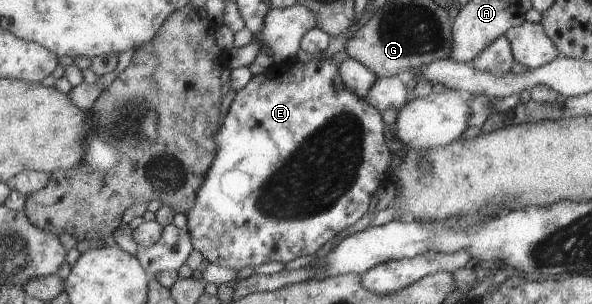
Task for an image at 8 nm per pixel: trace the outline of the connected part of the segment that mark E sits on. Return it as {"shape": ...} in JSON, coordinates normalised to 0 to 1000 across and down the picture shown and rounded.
{"shape":[[[529,188],[517,207],[508,207],[502,194],[488,194],[483,204],[466,194],[448,234],[426,247],[417,280],[399,299],[387,359],[360,451],[363,516],[329,635],[326,681],[313,701],[313,757],[323,783],[326,822],[336,826],[346,859],[367,872],[367,878],[402,888],[410,878],[427,882],[454,859],[481,868],[502,845],[525,839],[583,747],[596,740],[603,720],[613,714],[620,701],[627,645],[639,612],[647,615],[659,602],[657,556],[664,526],[650,457],[647,457],[650,451],[647,444],[649,411],[644,375],[640,375],[642,365],[630,359],[617,322],[603,319],[579,280],[579,266],[574,260],[573,207],[566,207],[563,194],[541,197],[537,188]]]}

